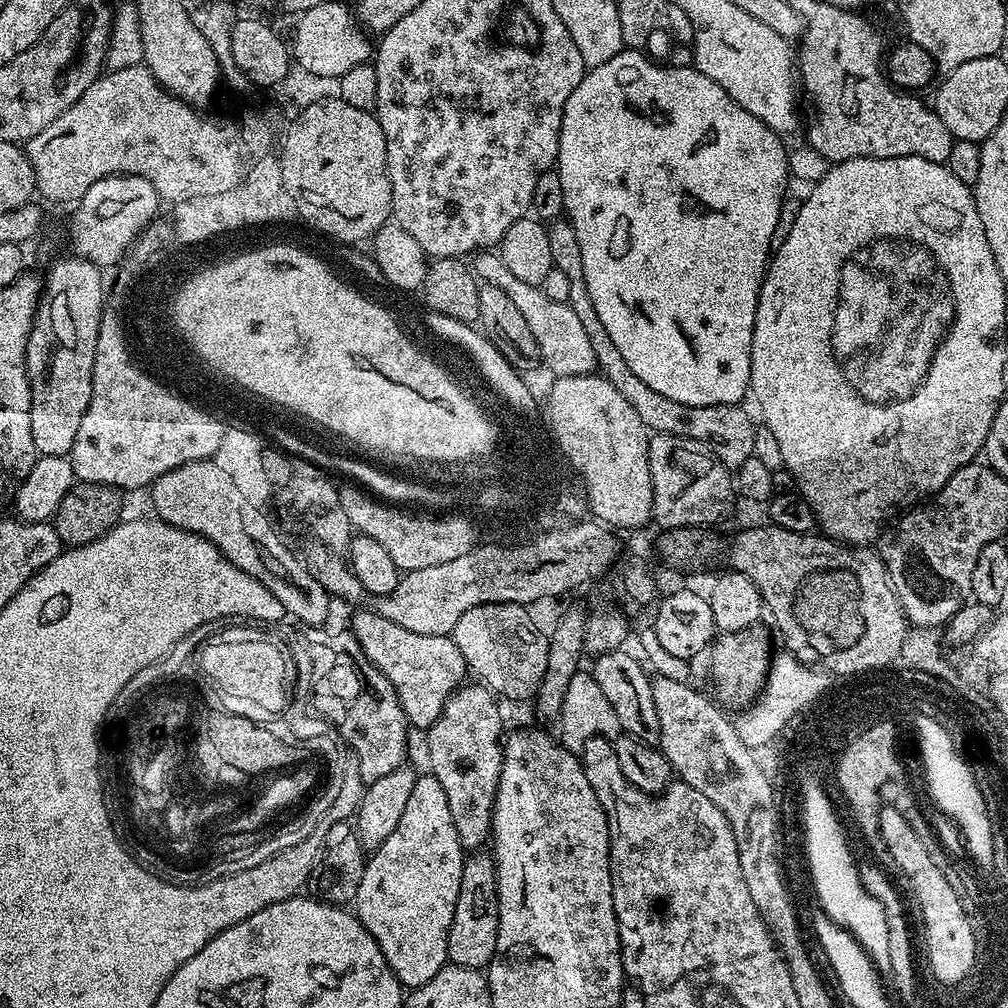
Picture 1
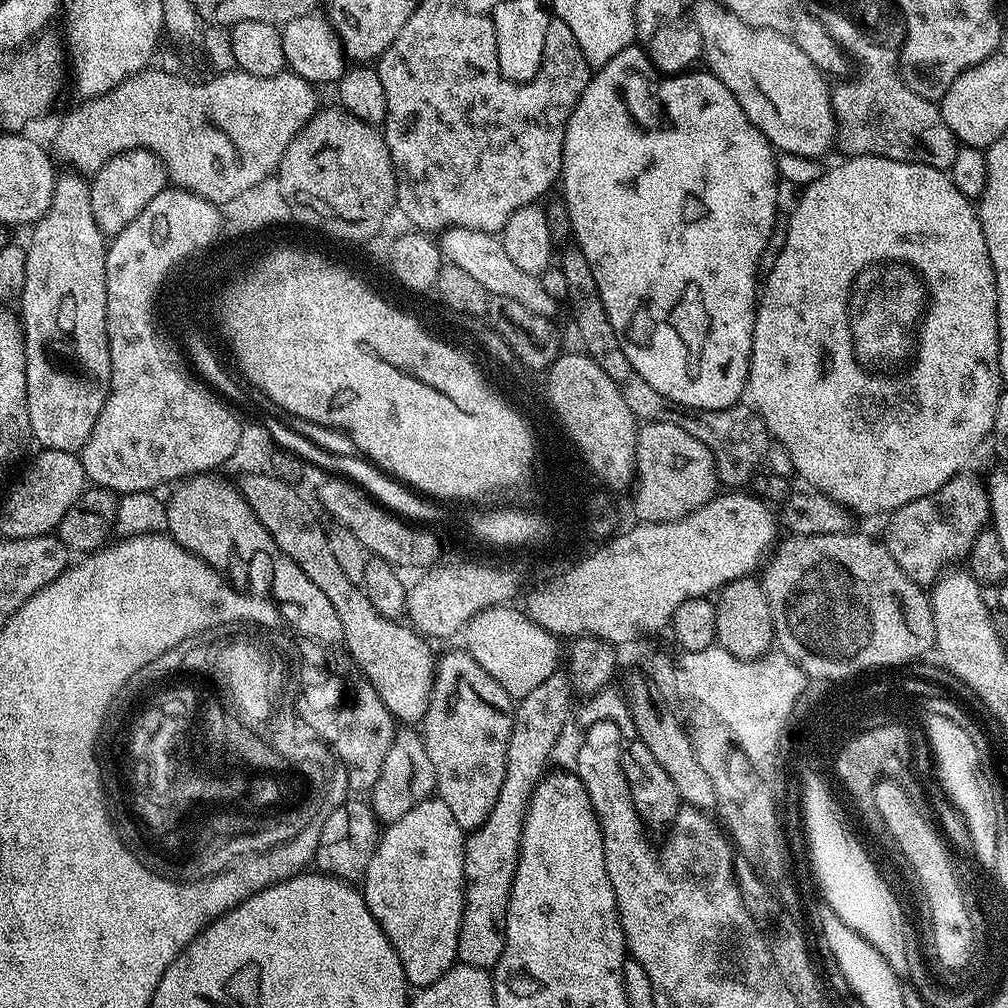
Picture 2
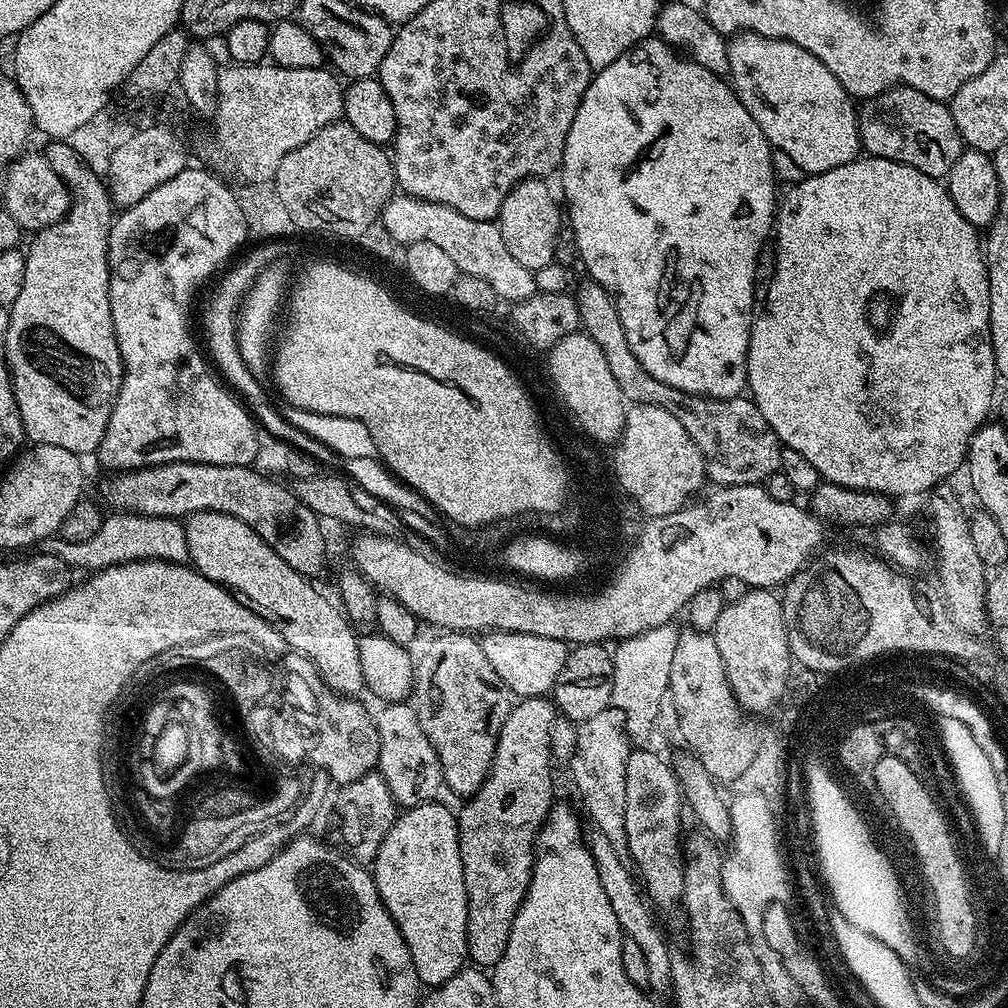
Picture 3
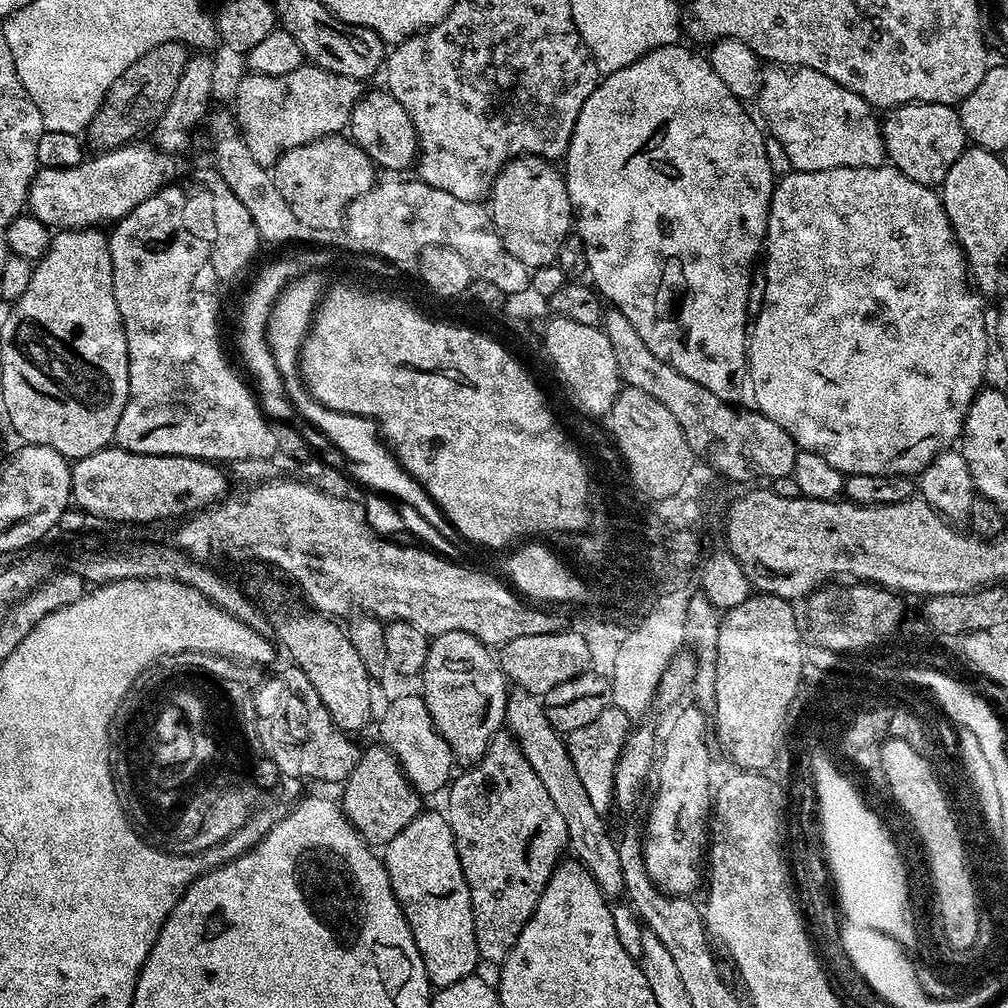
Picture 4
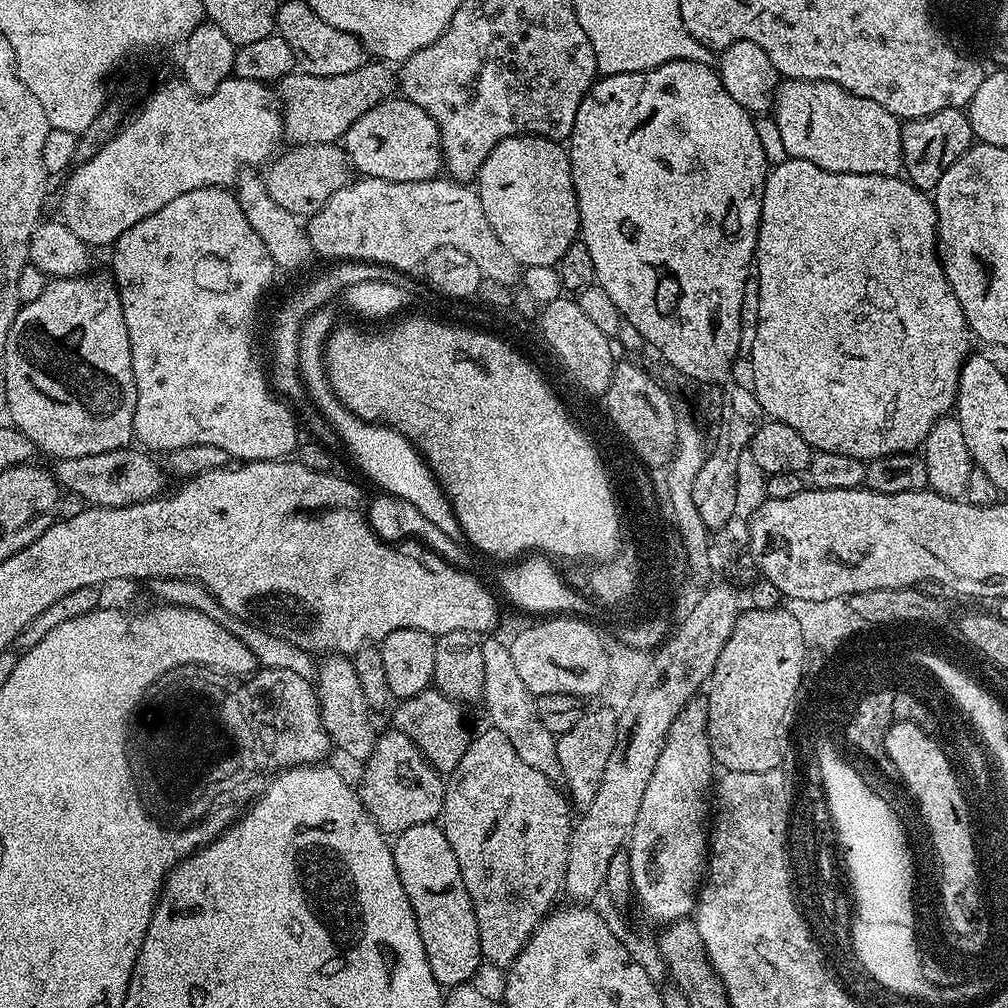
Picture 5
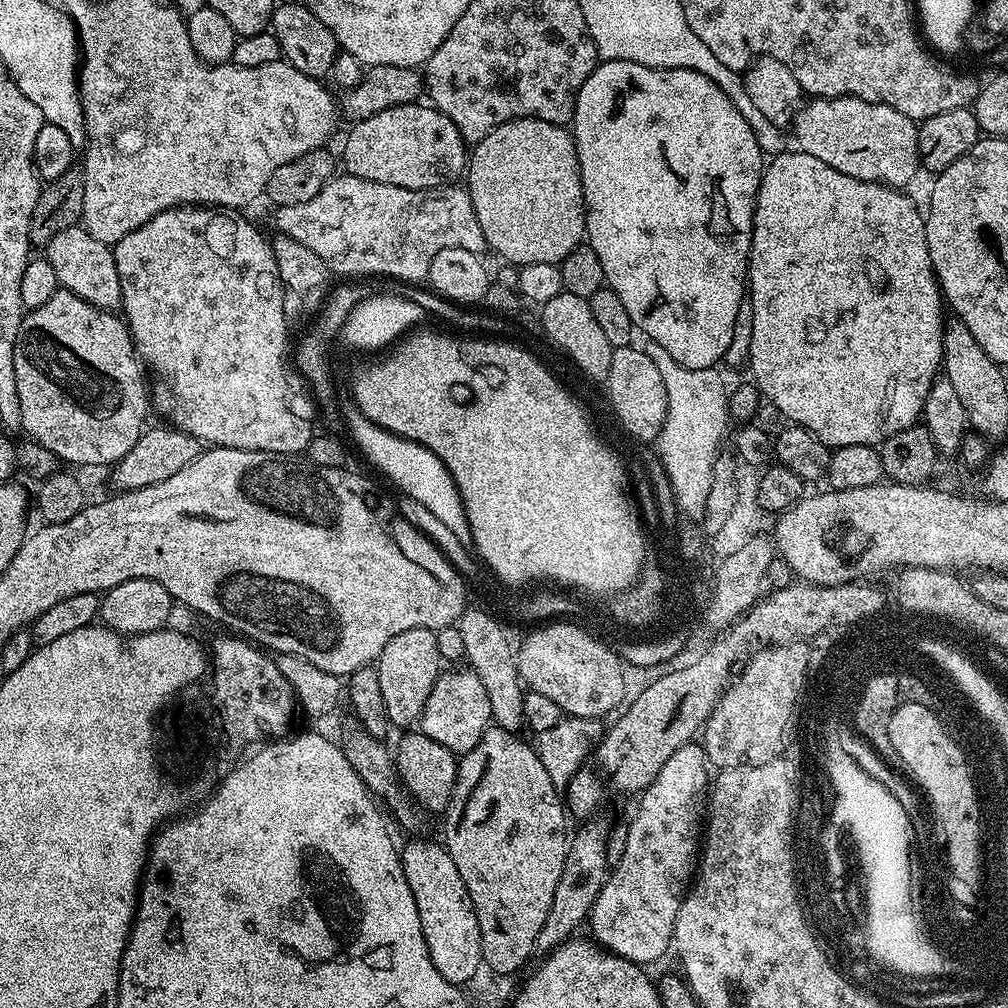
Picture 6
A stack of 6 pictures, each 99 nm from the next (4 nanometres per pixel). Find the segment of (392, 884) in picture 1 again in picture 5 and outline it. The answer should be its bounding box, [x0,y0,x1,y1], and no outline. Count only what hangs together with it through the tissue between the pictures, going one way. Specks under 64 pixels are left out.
[392,822,482,990]

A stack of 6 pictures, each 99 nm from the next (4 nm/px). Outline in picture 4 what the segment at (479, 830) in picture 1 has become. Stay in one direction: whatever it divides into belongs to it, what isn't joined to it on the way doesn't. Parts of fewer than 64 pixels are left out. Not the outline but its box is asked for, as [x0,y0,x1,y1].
[418,632,510,762]

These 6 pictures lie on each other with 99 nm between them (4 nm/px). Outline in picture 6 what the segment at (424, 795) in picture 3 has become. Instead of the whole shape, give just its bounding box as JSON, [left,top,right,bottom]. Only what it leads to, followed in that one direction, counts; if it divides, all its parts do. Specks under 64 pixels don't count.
[418,666,493,754]

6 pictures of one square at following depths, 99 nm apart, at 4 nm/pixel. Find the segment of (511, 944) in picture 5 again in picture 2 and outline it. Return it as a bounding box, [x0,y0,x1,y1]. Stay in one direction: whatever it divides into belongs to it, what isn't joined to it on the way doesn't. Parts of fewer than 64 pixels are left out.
[456,670,574,970]

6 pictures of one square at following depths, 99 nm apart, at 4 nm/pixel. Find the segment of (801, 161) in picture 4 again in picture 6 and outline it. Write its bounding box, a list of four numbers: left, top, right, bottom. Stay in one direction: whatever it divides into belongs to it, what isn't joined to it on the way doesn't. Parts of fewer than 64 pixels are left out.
[790,96,921,190]

